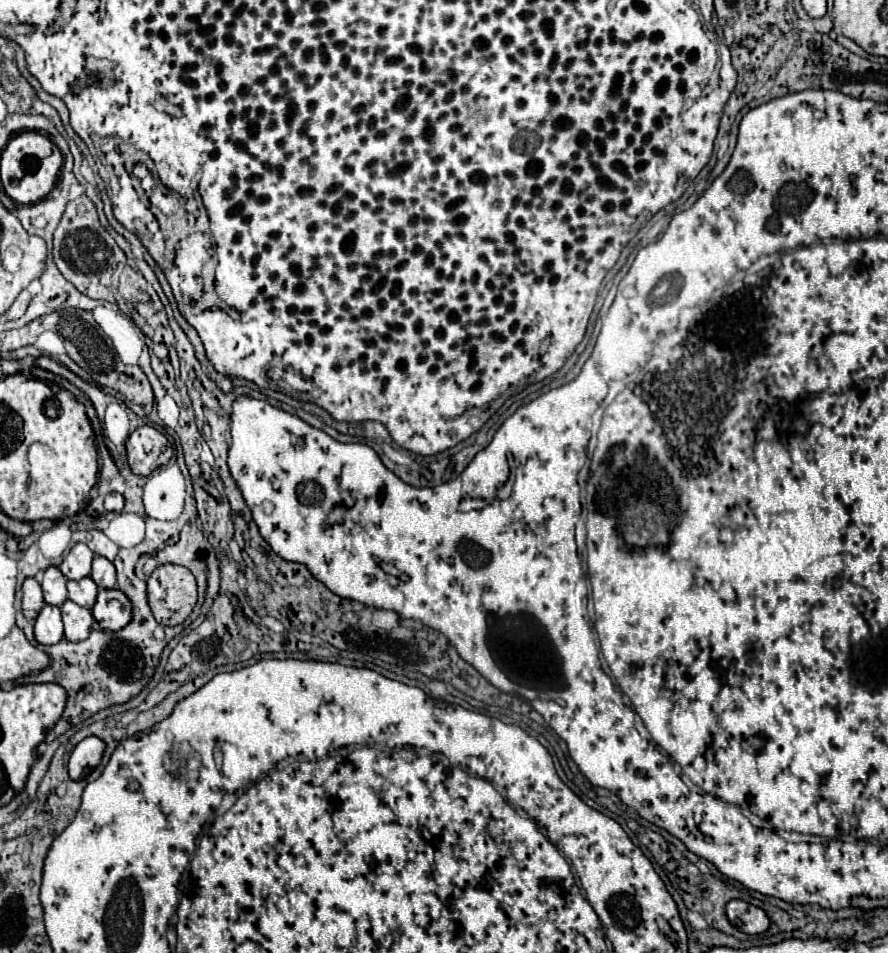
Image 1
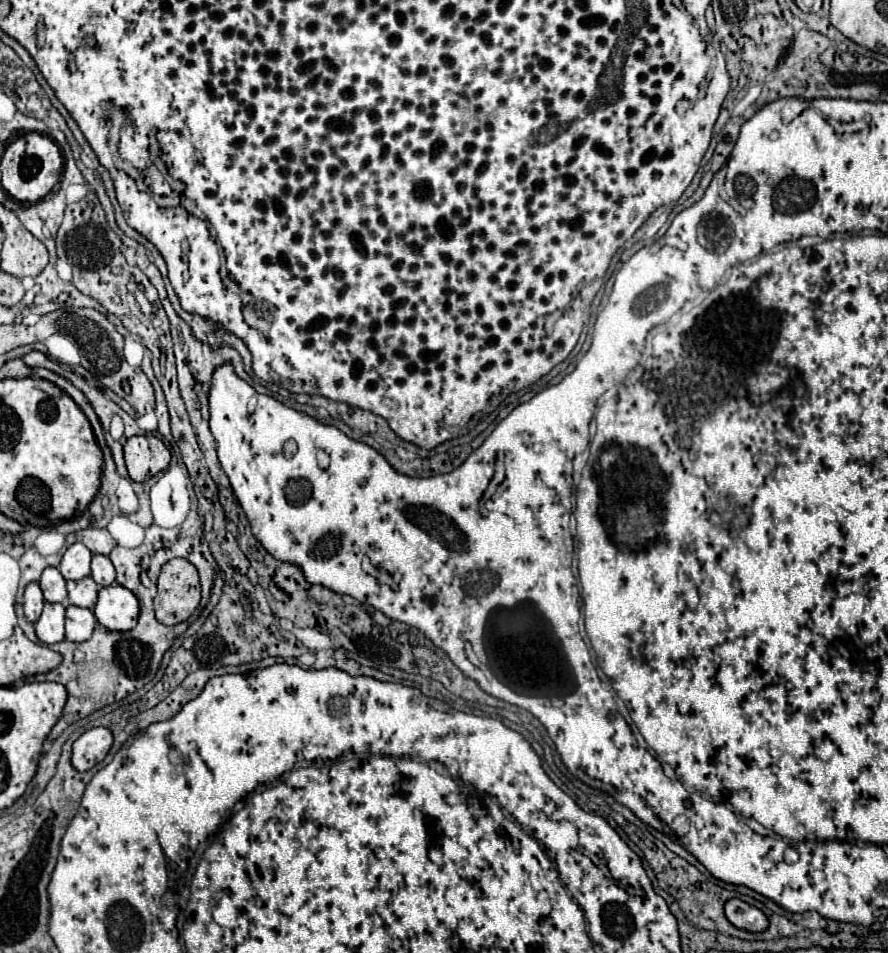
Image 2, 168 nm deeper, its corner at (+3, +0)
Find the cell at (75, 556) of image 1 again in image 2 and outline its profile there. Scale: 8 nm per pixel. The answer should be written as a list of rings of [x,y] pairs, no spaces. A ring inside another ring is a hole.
[[[76,542],[68,546],[68,550],[64,552],[58,570],[66,580],[86,578],[90,574],[90,558],[92,558],[92,552],[82,542]]]

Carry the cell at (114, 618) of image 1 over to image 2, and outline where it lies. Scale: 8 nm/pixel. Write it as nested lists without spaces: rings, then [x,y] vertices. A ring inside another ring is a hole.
[[[120,584],[102,588],[98,594],[98,602],[94,606],[96,620],[104,628],[116,630],[116,632],[126,632],[132,626],[136,626],[138,612],[140,612],[140,606],[136,596]]]

